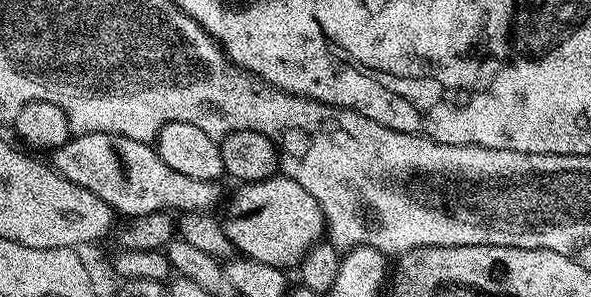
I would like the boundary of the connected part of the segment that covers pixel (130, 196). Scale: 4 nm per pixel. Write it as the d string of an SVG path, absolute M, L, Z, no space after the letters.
M79 134L70 137L57 150L52 151L51 166L62 177L79 188L93 192L114 212L129 218L138 218L151 212L209 212L221 198L220 181L194 180L173 168L167 168L150 143L131 140L118 134Z

